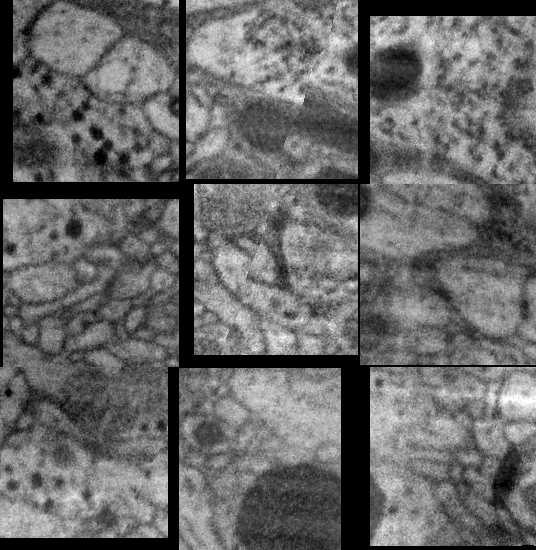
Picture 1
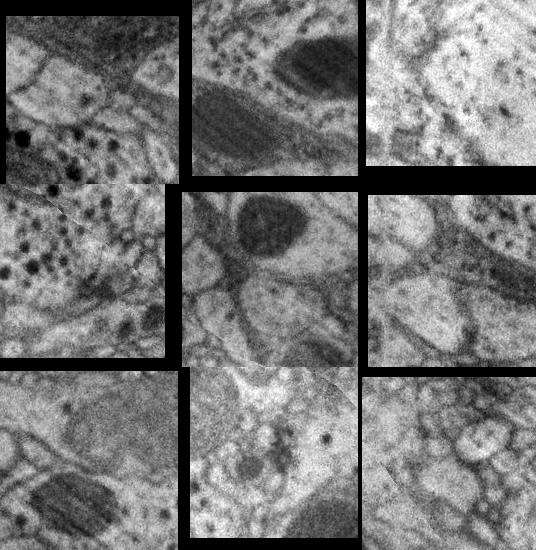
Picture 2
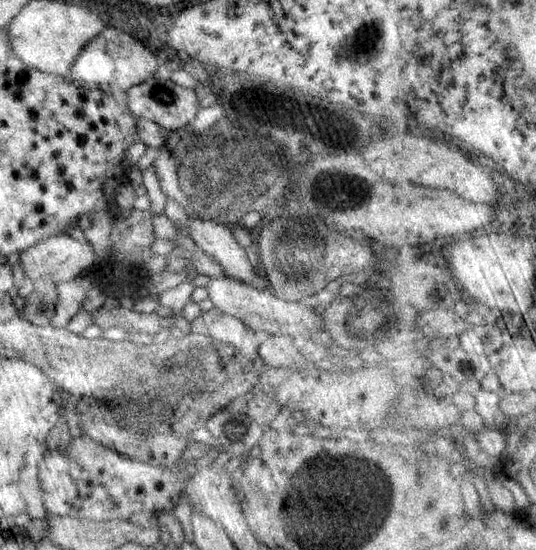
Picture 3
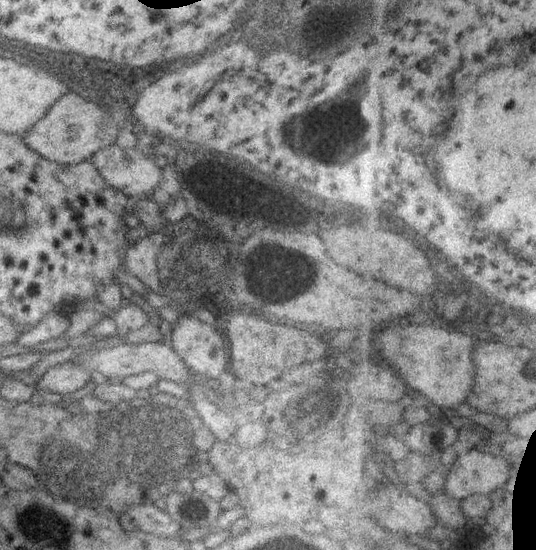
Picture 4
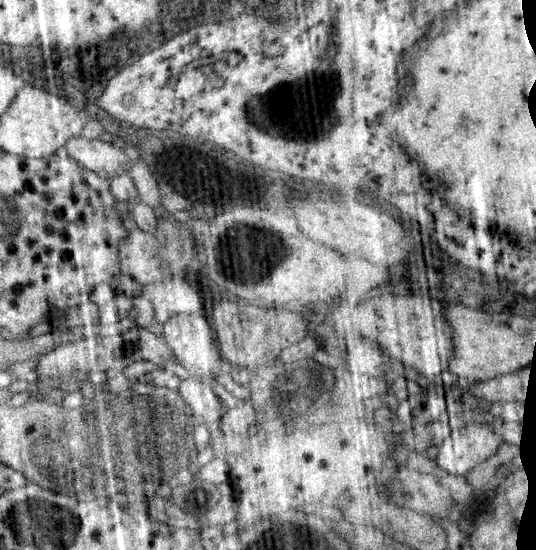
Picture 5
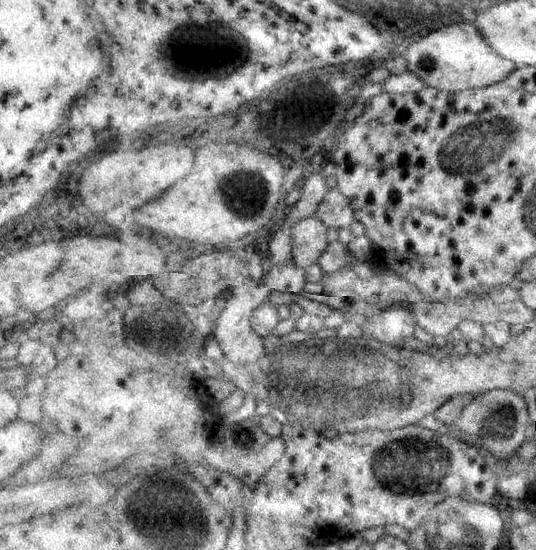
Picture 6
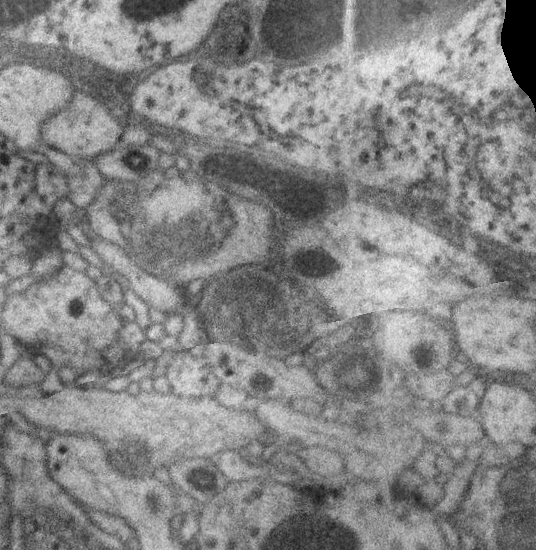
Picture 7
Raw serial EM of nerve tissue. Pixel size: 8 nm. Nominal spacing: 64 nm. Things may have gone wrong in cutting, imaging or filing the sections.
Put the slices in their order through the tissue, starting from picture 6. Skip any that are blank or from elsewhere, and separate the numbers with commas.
6, 2, 5, 4, 1, 3, 7

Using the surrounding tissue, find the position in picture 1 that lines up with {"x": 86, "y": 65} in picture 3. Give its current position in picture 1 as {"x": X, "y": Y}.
{"x": 112, "y": 73}

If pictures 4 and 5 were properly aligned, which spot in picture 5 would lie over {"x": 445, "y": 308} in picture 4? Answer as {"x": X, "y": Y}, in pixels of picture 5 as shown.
{"x": 430, "y": 279}

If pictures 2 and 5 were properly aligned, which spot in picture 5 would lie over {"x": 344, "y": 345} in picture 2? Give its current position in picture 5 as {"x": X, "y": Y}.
{"x": 321, "y": 368}

